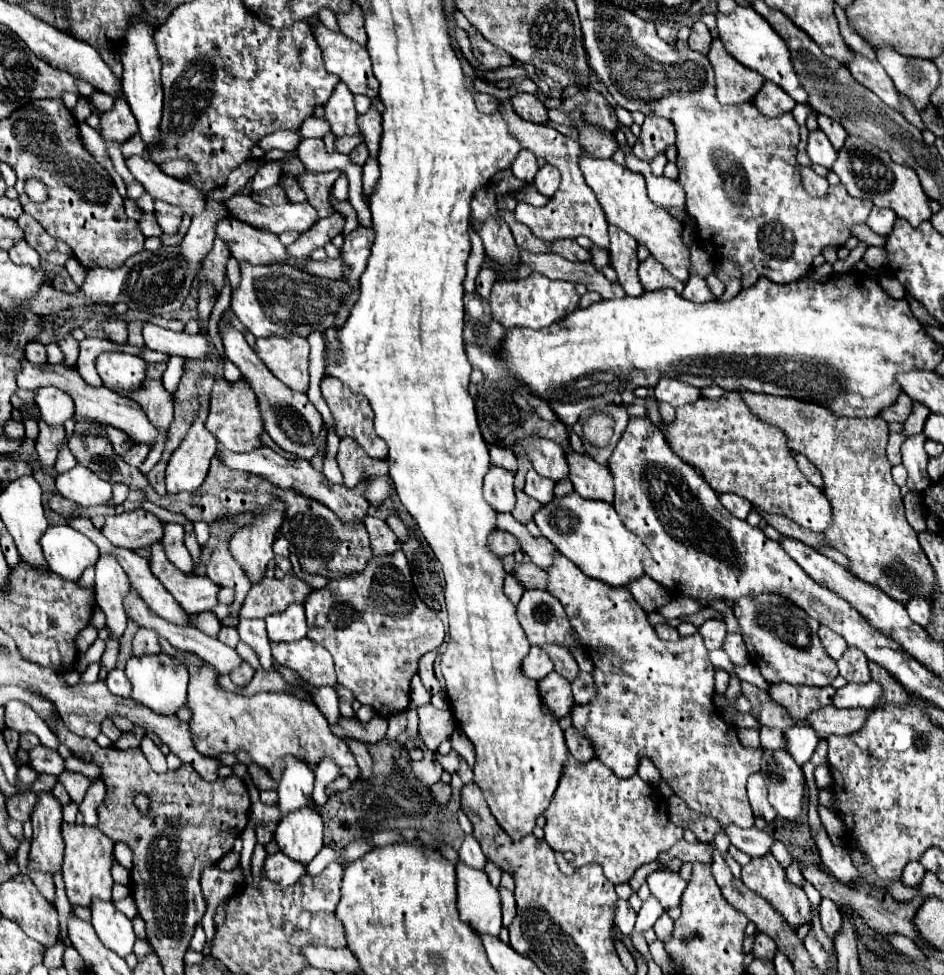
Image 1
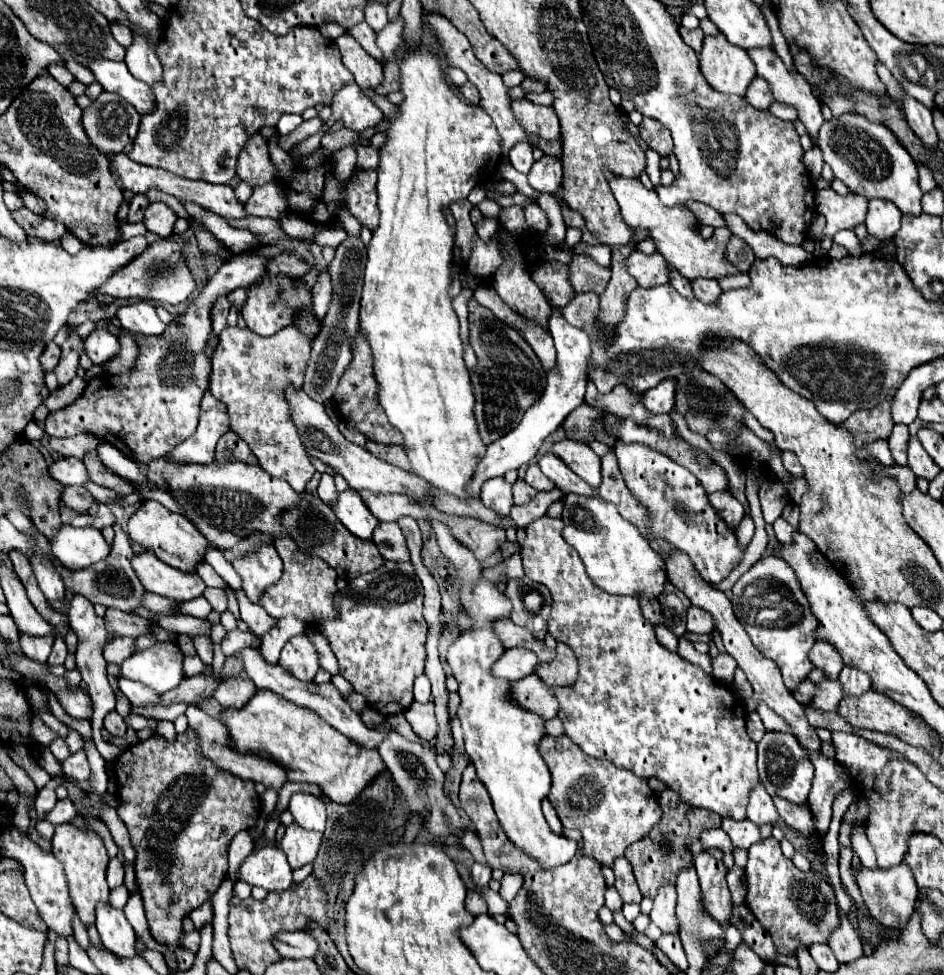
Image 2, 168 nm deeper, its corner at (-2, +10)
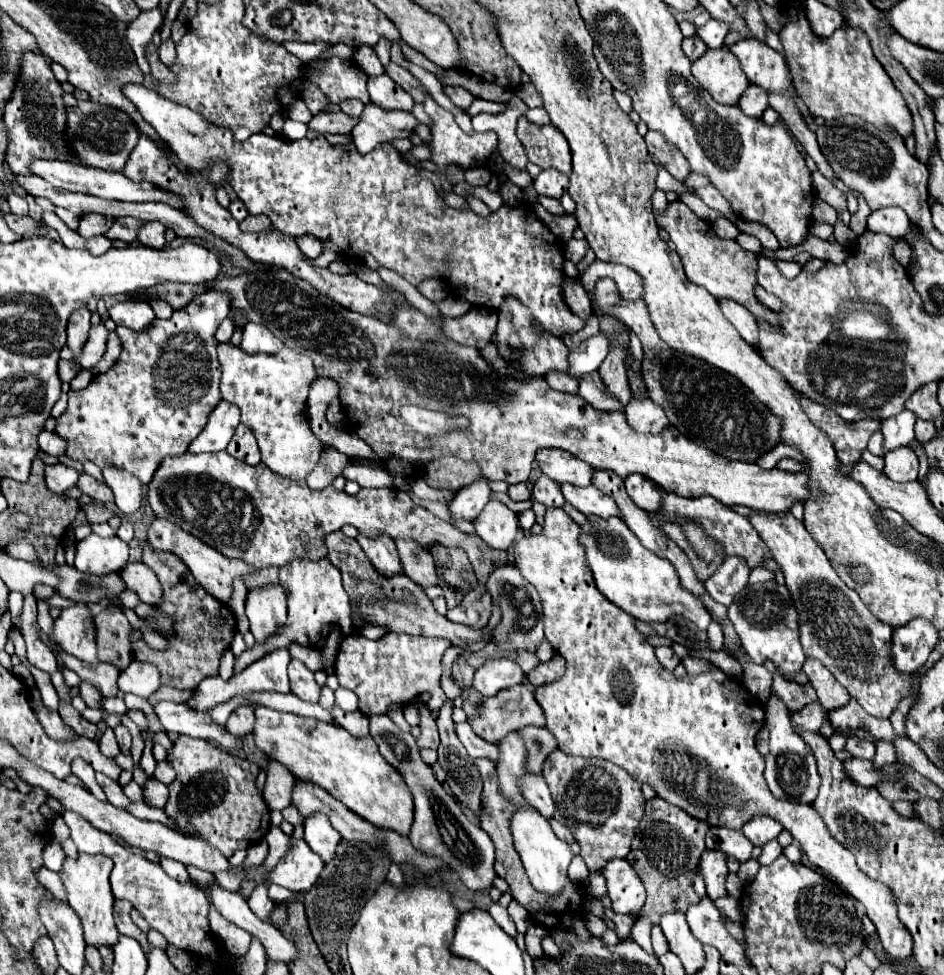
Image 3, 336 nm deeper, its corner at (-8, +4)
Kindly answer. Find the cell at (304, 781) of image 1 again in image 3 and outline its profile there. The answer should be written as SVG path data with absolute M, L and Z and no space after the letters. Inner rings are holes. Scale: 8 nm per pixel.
M320 812L304 816L304 840L316 854L322 856L324 862L330 862L334 858L340 838L342 836L328 822L328 816Z

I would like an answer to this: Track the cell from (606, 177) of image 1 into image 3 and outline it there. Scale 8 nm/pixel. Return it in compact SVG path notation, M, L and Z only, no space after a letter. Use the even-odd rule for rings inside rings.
M674 200L668 204L666 212L658 214L654 212L656 222L660 228L664 228L670 234L670 240L676 244L676 252L684 264L684 272L690 282L704 286L710 294L716 298L732 298L744 308L748 308L754 316L764 318L768 322L776 322L776 314L762 306L756 296L754 296L754 286L756 286L756 258L752 252L742 250L734 240L720 240L712 224L698 218L684 202Z

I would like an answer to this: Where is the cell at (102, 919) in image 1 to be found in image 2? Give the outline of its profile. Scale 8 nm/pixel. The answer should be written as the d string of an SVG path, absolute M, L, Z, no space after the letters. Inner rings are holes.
M98 904L96 908L96 928L106 950L114 952L118 958L134 958L136 956L136 936L134 928L126 920L122 910L114 910L110 904Z

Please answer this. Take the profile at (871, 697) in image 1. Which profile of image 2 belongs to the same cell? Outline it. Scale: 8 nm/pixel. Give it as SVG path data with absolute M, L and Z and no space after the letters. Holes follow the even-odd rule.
M822 680L822 682L818 682L818 692L814 692L814 704L808 704L808 706L824 710L824 712L834 712L836 706L840 704L840 698L842 698L840 682Z

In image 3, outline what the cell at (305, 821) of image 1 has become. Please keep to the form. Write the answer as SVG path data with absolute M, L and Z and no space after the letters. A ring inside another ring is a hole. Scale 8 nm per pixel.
M294 838L292 848L280 858L270 874L274 884L280 884L292 892L302 892L310 890L310 886L318 880L322 868L322 858L310 850L304 838Z

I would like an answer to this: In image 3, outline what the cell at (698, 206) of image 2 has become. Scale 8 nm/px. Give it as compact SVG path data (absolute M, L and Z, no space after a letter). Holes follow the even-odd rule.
M738 234L734 240L736 240L744 250L748 250L748 252L760 252L760 248L762 248L760 240L754 238L754 236L750 236L750 234Z

